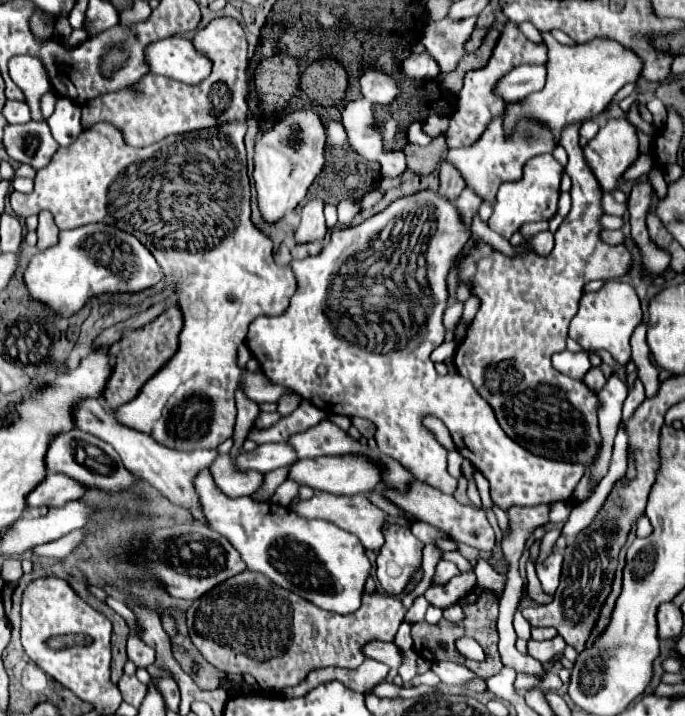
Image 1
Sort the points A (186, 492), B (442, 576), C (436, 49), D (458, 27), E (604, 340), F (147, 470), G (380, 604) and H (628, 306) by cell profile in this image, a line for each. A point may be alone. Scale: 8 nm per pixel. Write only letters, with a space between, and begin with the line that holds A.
A F
B
C D
E H
G

